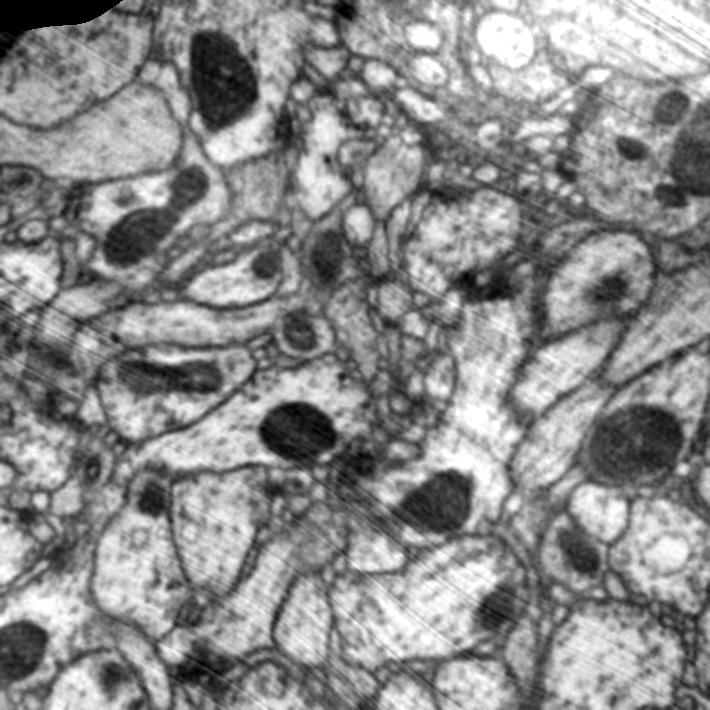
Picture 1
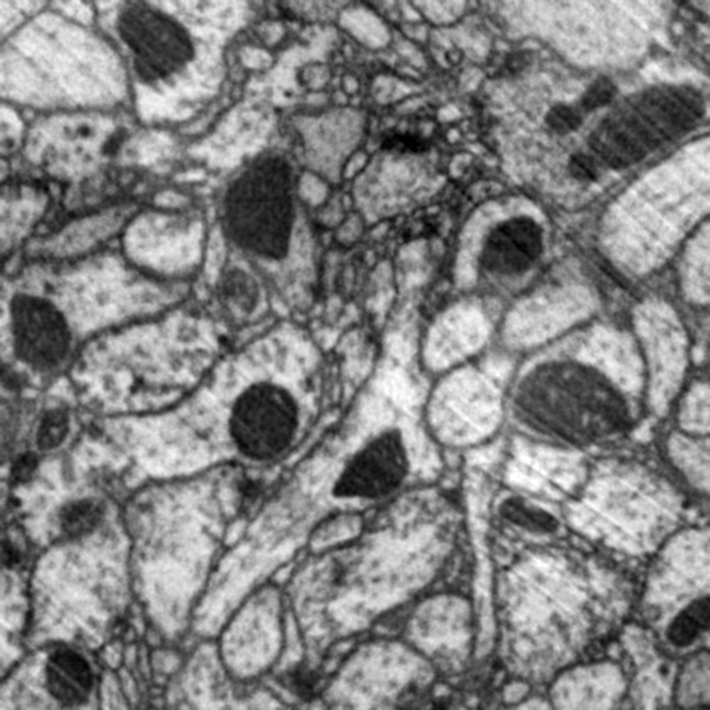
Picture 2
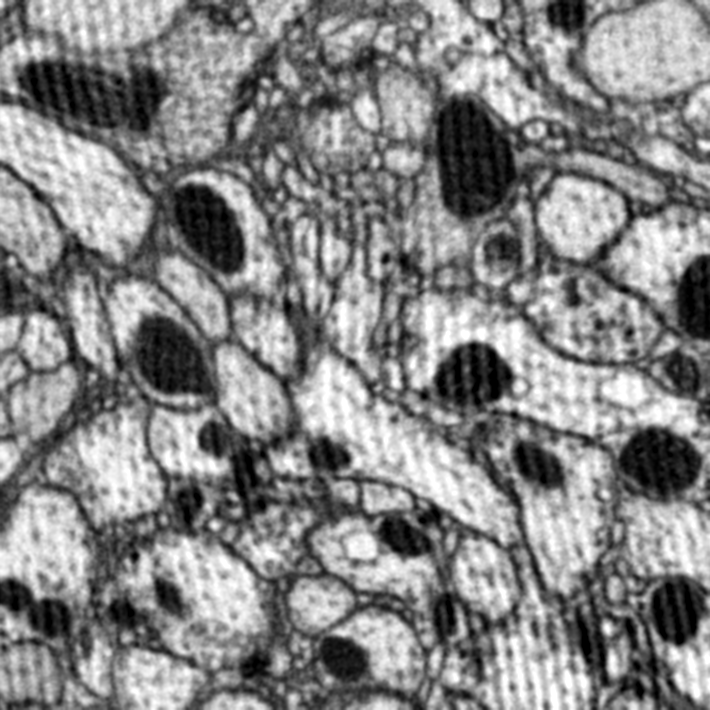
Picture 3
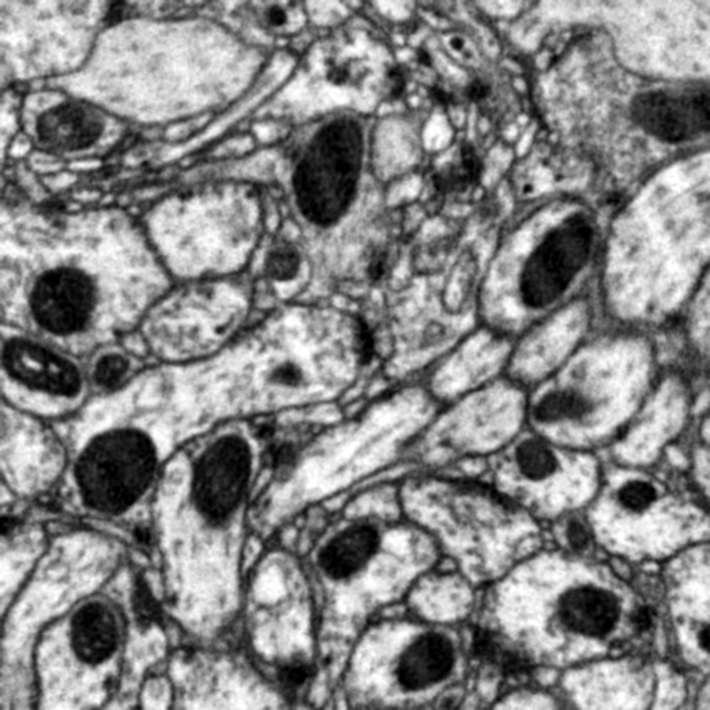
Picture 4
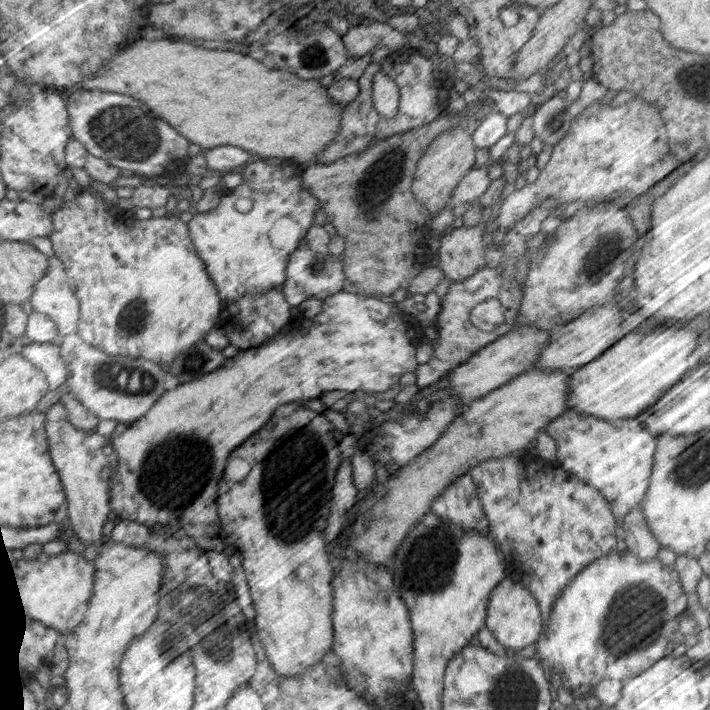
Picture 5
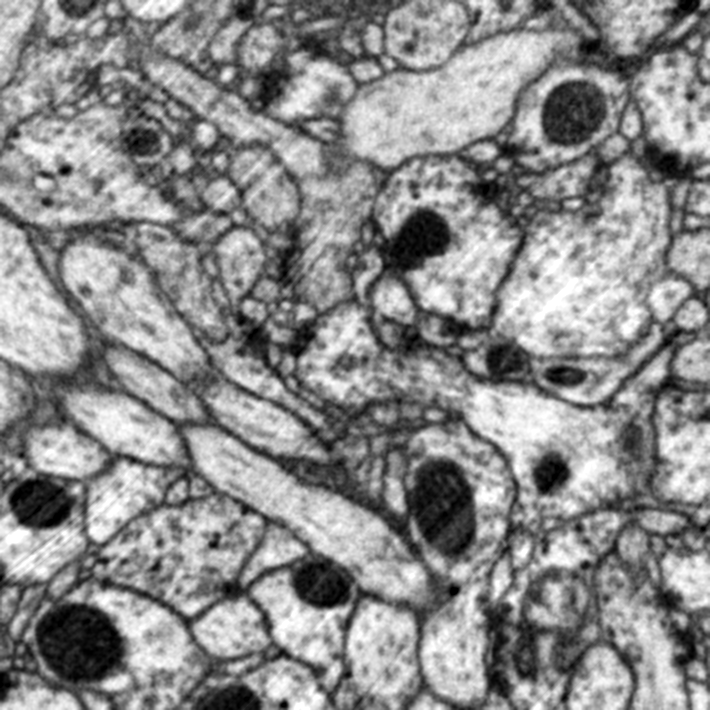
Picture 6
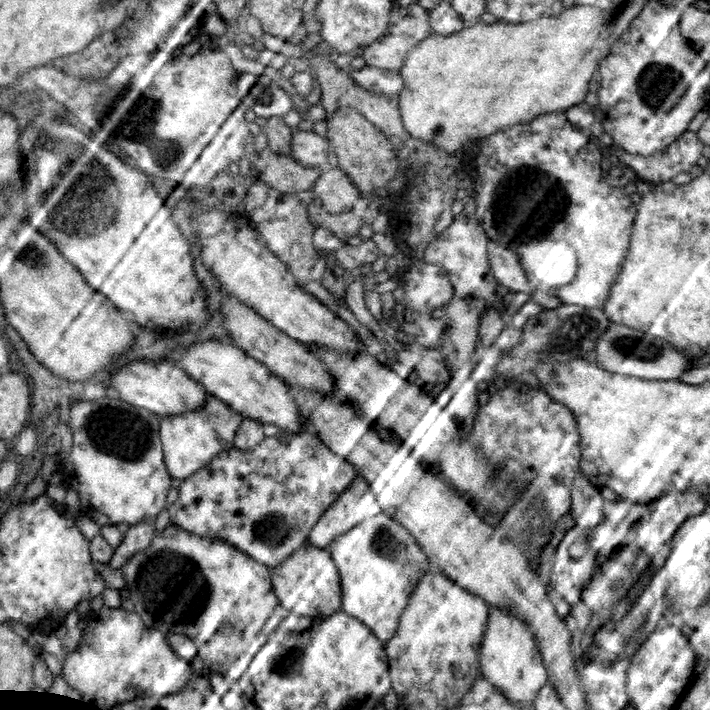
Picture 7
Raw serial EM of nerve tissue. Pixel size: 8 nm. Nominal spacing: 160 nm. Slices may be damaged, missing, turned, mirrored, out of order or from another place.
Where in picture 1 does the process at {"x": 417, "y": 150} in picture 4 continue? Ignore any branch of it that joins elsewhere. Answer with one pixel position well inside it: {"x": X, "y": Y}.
{"x": 393, "y": 173}

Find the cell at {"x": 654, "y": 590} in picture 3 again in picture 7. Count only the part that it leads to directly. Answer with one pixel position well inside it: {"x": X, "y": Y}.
{"x": 657, "y": 674}

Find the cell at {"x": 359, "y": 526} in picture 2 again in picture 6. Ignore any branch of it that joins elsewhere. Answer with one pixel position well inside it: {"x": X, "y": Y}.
{"x": 279, "y": 549}

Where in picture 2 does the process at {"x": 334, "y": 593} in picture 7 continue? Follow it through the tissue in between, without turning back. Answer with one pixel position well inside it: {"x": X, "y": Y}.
{"x": 440, "y": 625}

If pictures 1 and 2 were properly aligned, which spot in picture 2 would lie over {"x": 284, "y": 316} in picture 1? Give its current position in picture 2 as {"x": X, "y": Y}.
{"x": 225, "y": 271}

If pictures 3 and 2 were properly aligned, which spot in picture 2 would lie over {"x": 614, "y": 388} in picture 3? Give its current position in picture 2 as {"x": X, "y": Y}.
{"x": 124, "y": 437}

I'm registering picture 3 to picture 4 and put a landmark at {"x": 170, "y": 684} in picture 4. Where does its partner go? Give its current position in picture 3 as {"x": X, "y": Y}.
{"x": 602, "y": 664}

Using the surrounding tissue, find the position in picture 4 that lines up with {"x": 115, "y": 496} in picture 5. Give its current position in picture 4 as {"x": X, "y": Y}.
{"x": 52, "y": 489}

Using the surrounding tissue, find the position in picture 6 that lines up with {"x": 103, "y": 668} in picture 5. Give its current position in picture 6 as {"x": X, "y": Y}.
{"x": 643, "y": 660}

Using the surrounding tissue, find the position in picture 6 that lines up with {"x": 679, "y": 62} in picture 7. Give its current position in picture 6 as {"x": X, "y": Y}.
{"x": 585, "y": 84}

